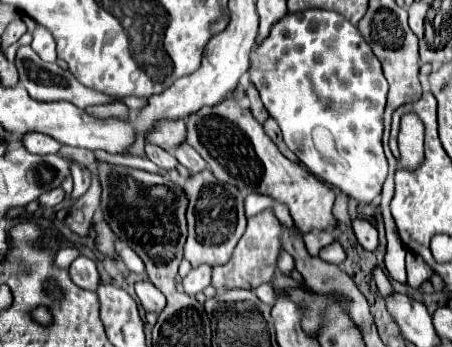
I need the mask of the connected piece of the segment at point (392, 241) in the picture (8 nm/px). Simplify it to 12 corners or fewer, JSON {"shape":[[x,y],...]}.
{"shape":[[393,181],[381,191],[381,217],[387,229],[385,267],[401,283],[405,277],[405,245],[397,237],[389,203]]}

